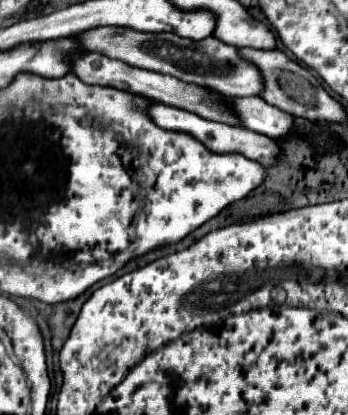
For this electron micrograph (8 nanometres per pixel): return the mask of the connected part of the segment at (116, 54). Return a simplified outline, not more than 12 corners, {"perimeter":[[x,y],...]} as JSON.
{"perimeter":[[94,28],[90,52],[208,86],[260,96],[260,68],[210,36]]}

